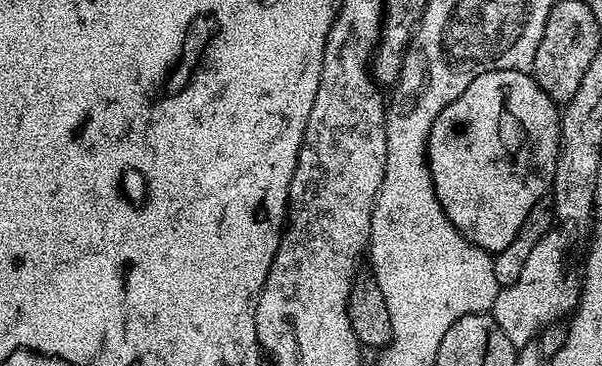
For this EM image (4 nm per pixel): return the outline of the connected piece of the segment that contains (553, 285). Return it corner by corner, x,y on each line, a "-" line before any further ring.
551,230
531,249
527,262
515,282
504,285
498,291
491,309
493,321
511,338
519,349
536,339
538,332
558,319
561,303
569,292
569,276
565,273
565,244
557,230

